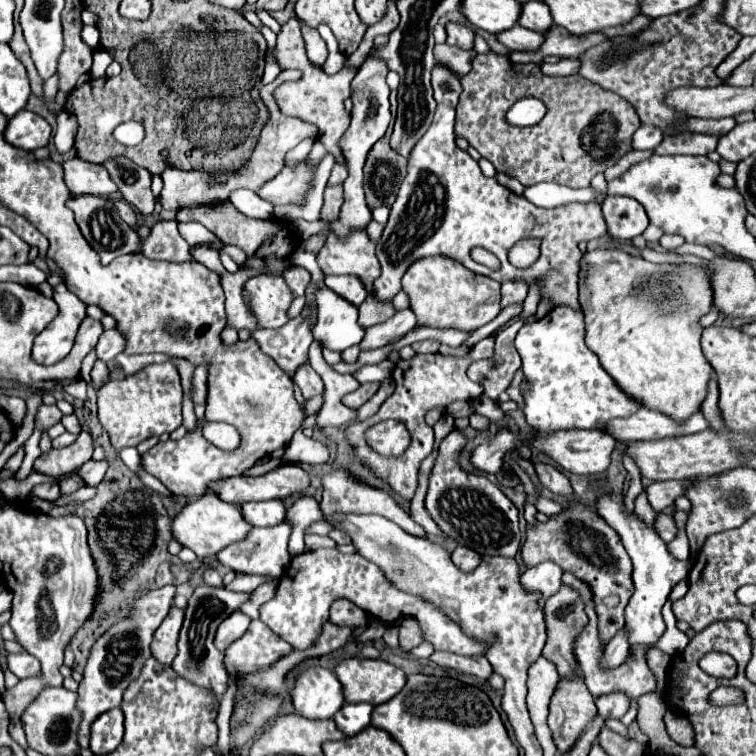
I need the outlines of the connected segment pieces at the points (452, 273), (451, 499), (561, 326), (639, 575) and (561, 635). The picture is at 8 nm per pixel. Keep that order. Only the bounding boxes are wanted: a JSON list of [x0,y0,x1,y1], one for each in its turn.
[[402,257,500,331],[426,429,520,557],[516,305,640,431],[598,493,690,645],[542,585,596,753]]

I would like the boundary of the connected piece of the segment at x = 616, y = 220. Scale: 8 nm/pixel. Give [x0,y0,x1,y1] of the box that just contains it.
[602,195,648,239]

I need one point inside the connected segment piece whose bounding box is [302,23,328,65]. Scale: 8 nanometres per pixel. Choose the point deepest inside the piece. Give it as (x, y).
(315, 45)

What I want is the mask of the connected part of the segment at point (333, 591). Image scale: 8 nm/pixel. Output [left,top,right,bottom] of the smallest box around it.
[260,549,484,655]

